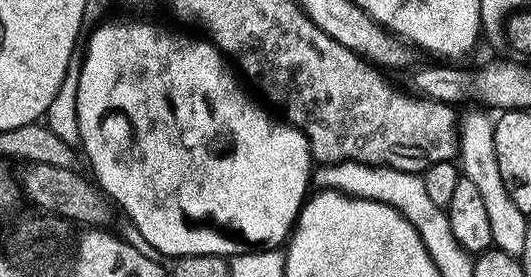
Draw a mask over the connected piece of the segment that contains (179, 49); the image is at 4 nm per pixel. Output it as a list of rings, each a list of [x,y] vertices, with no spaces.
[[[103,21],[101,25],[95,27],[93,34],[85,43],[79,95],[76,96],[76,112],[79,116],[79,132],[82,137],[80,146],[89,168],[91,166],[94,169],[93,177],[102,193],[117,209],[119,206],[130,217],[129,225],[136,227],[159,255],[162,253],[174,254],[173,256],[187,254],[237,256],[255,250],[279,249],[289,239],[298,216],[302,213],[304,199],[307,197],[306,185],[309,187],[312,182],[310,145],[301,130],[282,120],[278,120],[273,126],[269,116],[256,103],[250,102],[249,96],[242,91],[241,84],[234,79],[235,71],[233,69],[230,71],[226,67],[228,62],[222,51],[205,37],[189,38],[186,34],[173,34],[170,30],[149,26],[146,22],[110,21]]]

